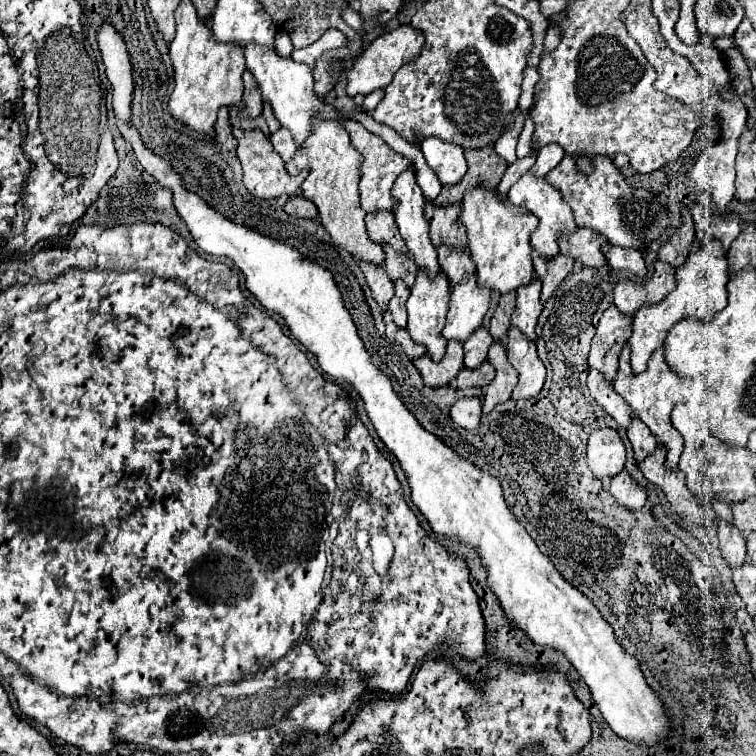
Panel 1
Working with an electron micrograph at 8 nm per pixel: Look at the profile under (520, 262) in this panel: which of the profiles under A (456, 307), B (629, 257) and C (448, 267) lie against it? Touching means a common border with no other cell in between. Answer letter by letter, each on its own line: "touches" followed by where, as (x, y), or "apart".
A: touches (479, 285)
B: apart
C: touches (471, 260)

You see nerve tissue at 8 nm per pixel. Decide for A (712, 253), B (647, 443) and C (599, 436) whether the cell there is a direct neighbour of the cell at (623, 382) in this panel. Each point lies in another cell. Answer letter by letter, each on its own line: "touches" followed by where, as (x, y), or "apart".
A: touches (647, 363)
B: touches (647, 428)
C: apart

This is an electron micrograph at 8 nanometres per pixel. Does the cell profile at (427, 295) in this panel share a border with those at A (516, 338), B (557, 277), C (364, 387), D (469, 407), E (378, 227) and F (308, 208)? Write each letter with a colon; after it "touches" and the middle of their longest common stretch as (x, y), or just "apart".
A: apart
B: apart
C: apart
D: apart
E: apart
F: apart

